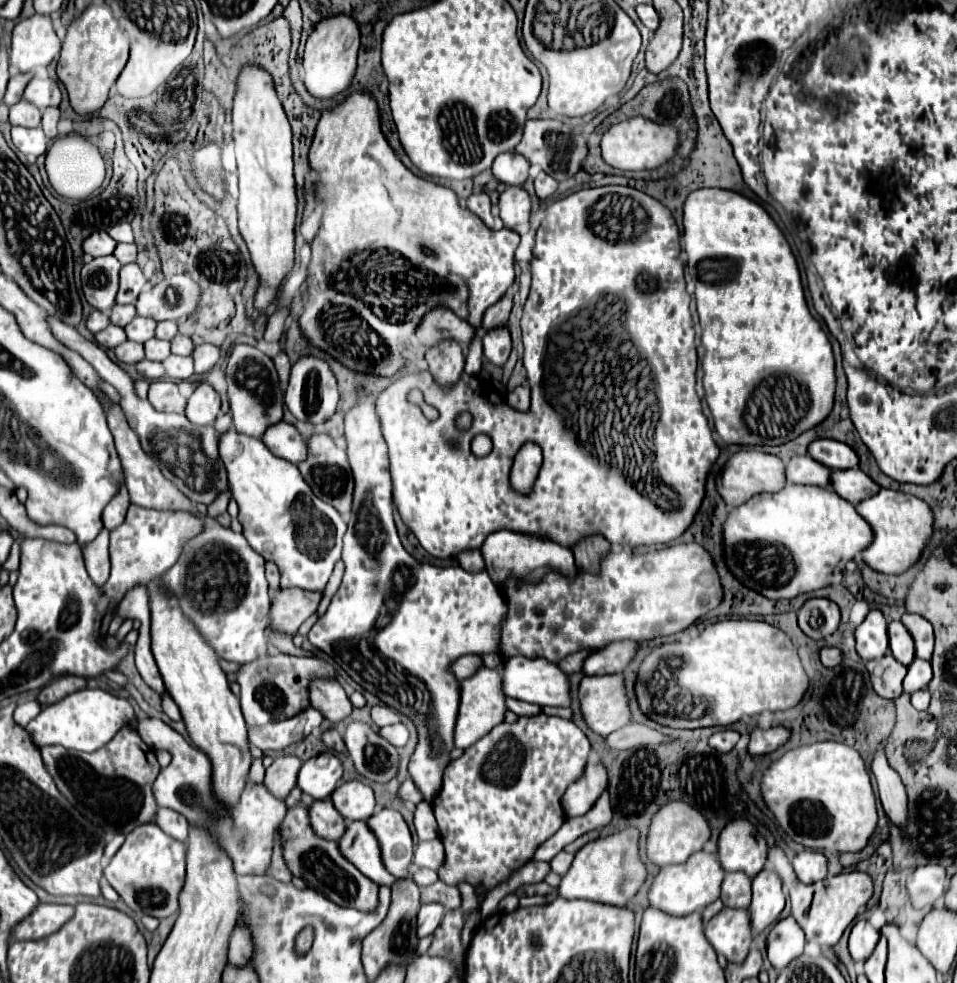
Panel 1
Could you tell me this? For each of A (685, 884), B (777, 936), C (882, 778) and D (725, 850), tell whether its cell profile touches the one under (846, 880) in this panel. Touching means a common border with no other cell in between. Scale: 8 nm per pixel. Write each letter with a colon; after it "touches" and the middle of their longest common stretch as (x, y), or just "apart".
A: apart
B: touches (797, 922)
C: apart
D: touches (767, 857)

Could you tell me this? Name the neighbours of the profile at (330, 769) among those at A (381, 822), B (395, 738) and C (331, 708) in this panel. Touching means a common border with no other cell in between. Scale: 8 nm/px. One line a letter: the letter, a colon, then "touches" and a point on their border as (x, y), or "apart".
A: apart
B: apart
C: apart

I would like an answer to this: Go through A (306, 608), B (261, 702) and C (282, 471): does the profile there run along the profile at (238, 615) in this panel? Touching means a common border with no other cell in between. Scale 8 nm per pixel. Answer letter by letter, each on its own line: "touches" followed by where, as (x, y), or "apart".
A: touches (269, 613)
B: touches (255, 658)
C: touches (252, 547)

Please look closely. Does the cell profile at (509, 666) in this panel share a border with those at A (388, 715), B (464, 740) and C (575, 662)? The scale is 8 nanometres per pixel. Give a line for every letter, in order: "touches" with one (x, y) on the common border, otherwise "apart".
A: apart
B: touches (498, 684)
C: touches (561, 670)

